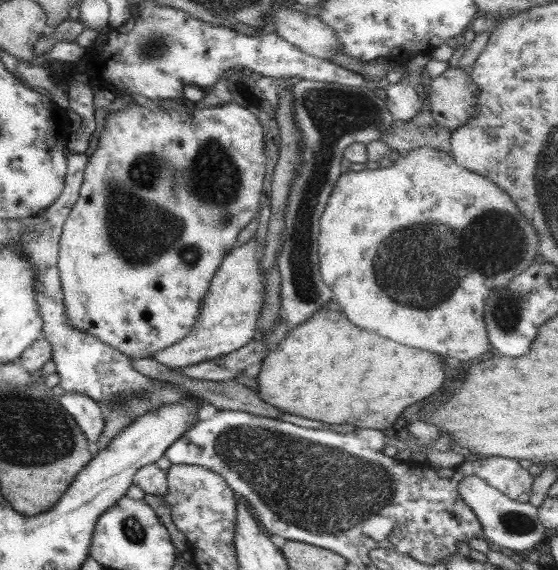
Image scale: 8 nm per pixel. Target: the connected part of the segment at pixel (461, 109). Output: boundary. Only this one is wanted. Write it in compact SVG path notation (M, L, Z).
M448 67L429 85L430 114L436 124L452 130L475 115L475 86L462 69Z

